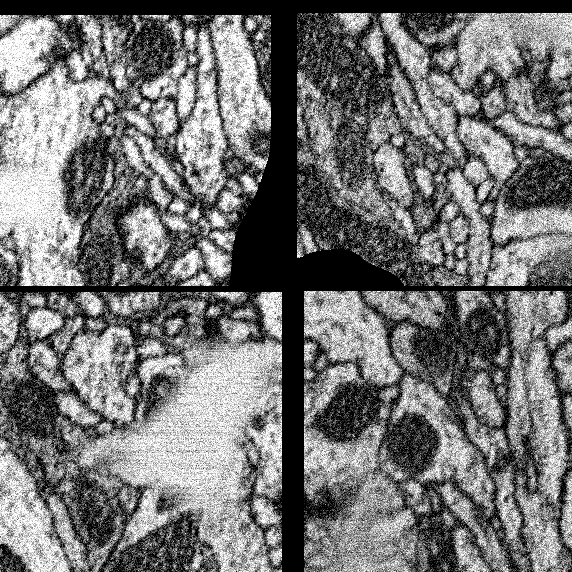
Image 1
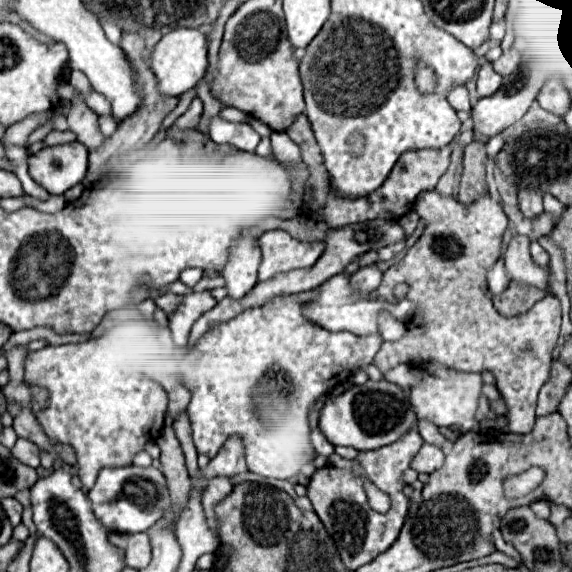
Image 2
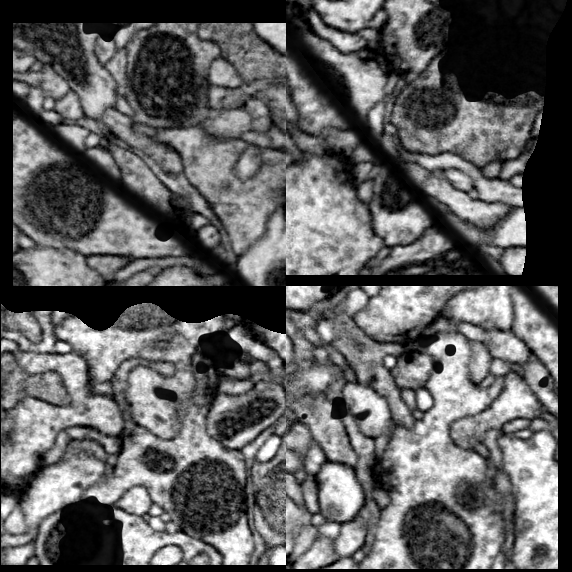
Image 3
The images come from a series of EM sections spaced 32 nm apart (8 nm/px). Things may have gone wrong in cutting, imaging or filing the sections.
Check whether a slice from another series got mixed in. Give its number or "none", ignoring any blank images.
1

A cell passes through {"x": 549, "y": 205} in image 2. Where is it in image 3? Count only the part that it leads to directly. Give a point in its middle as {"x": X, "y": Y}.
{"x": 221, "y": 74}

